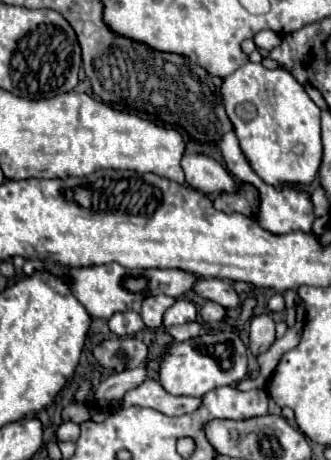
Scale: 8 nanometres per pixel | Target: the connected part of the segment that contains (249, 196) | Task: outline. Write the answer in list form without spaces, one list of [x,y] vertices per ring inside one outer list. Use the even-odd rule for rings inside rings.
[[[242,184],[236,194],[218,194],[214,198],[214,208],[222,212],[240,212],[244,216],[254,216],[258,210],[258,192],[250,184]]]

